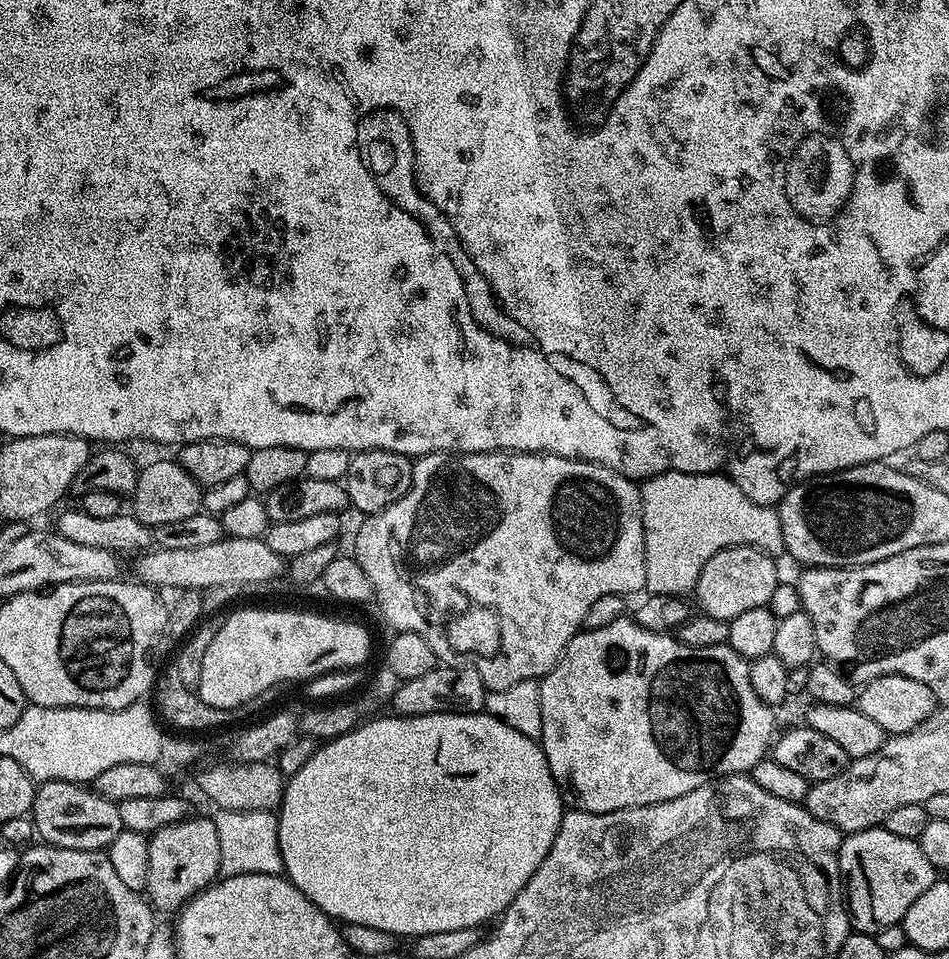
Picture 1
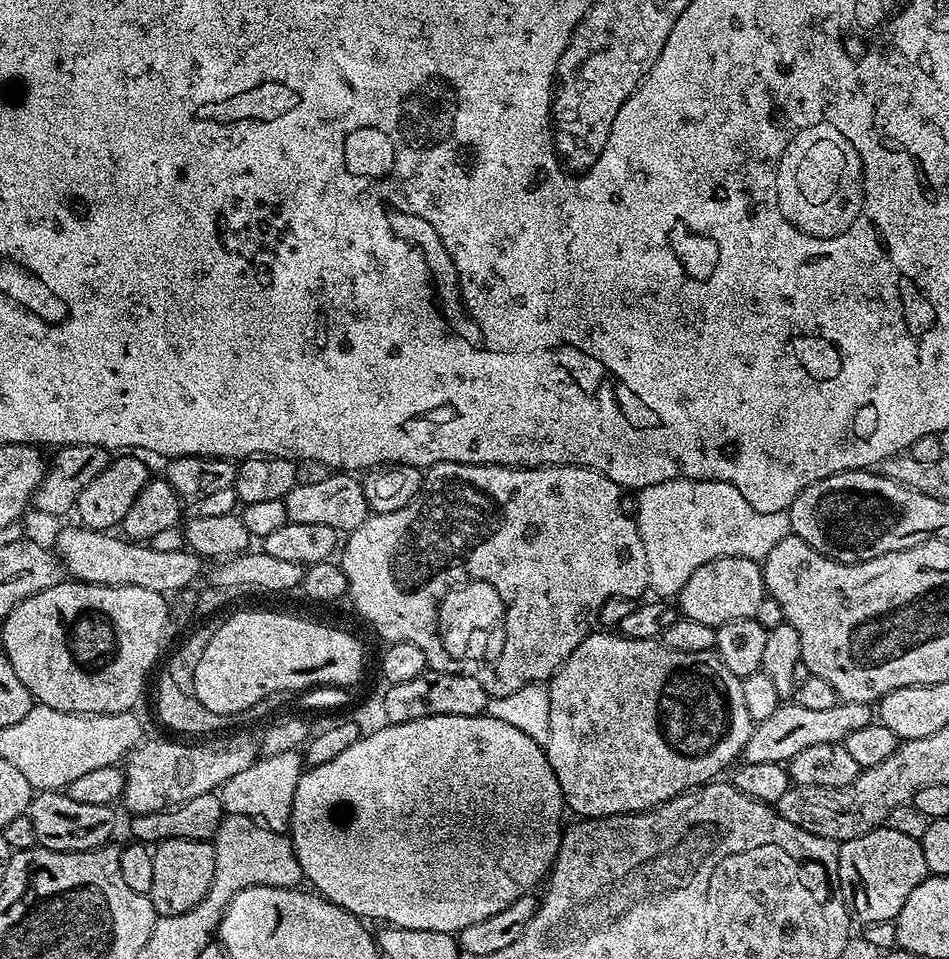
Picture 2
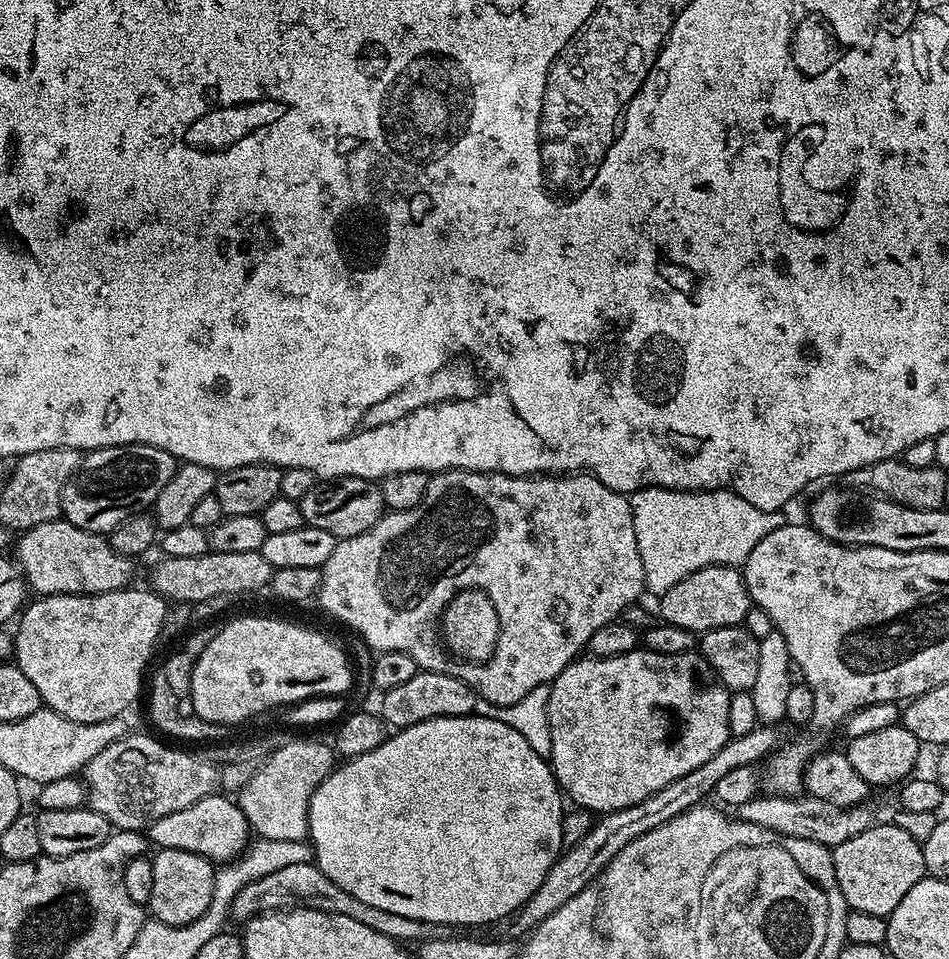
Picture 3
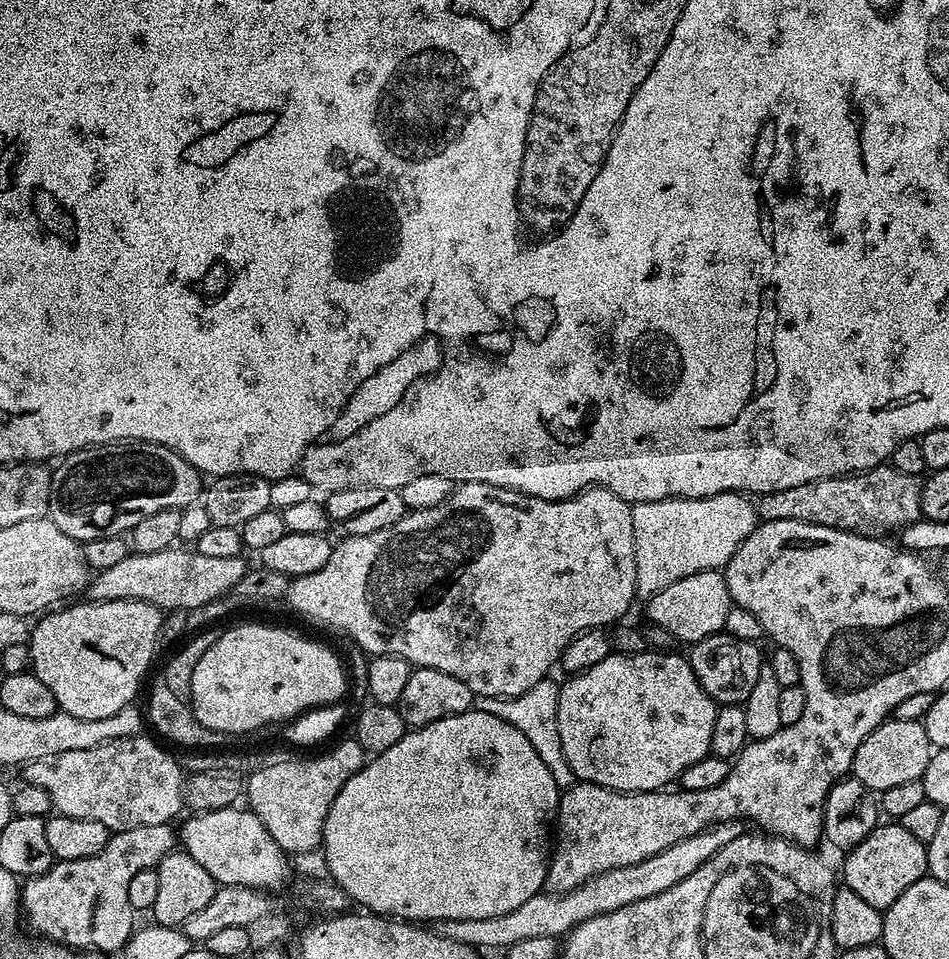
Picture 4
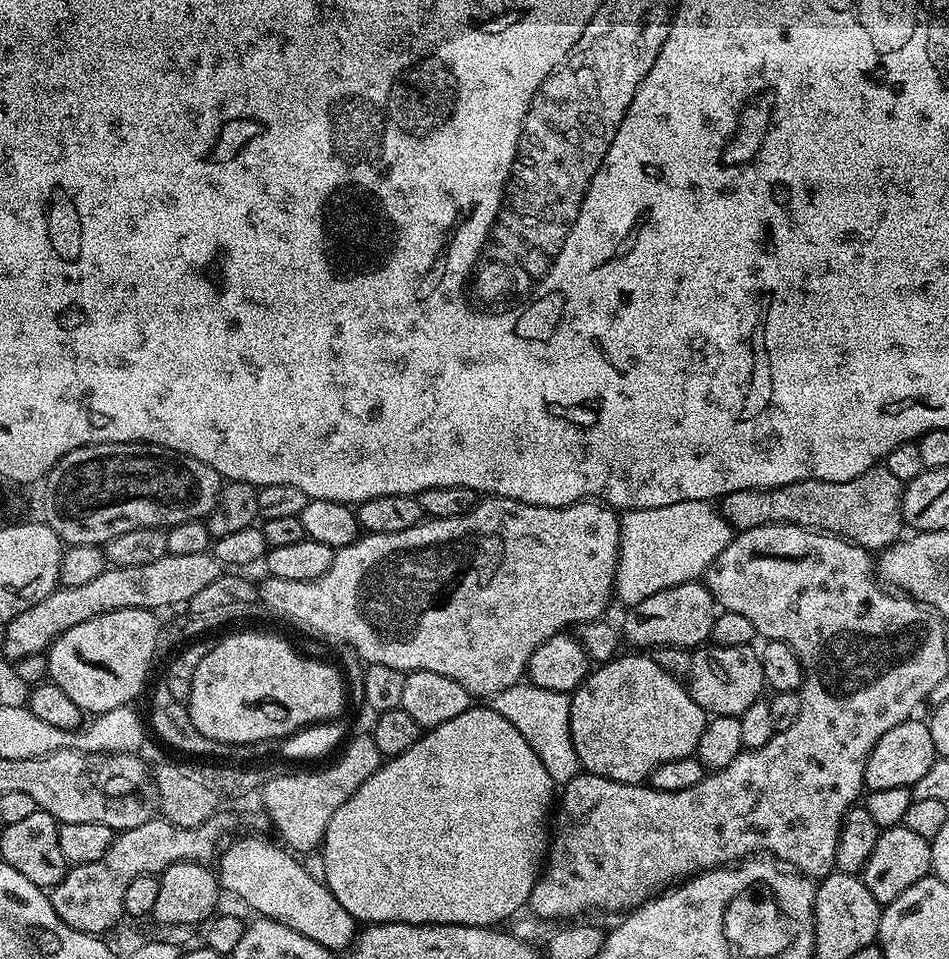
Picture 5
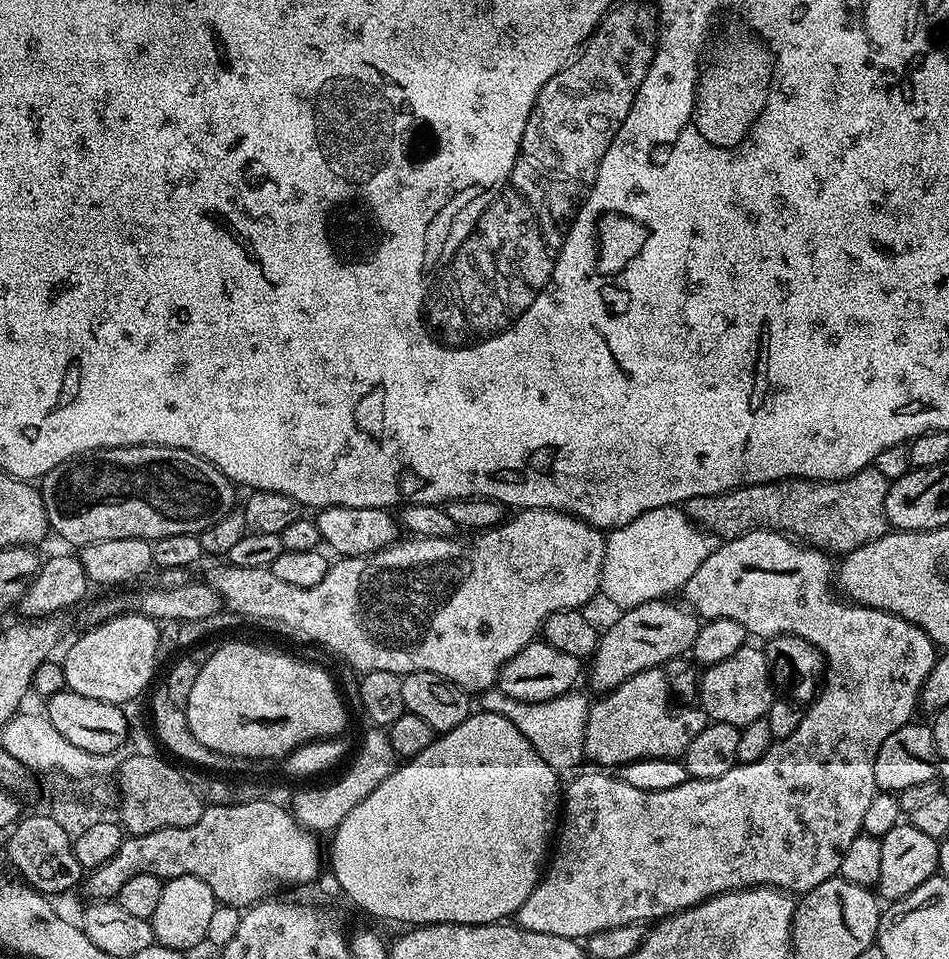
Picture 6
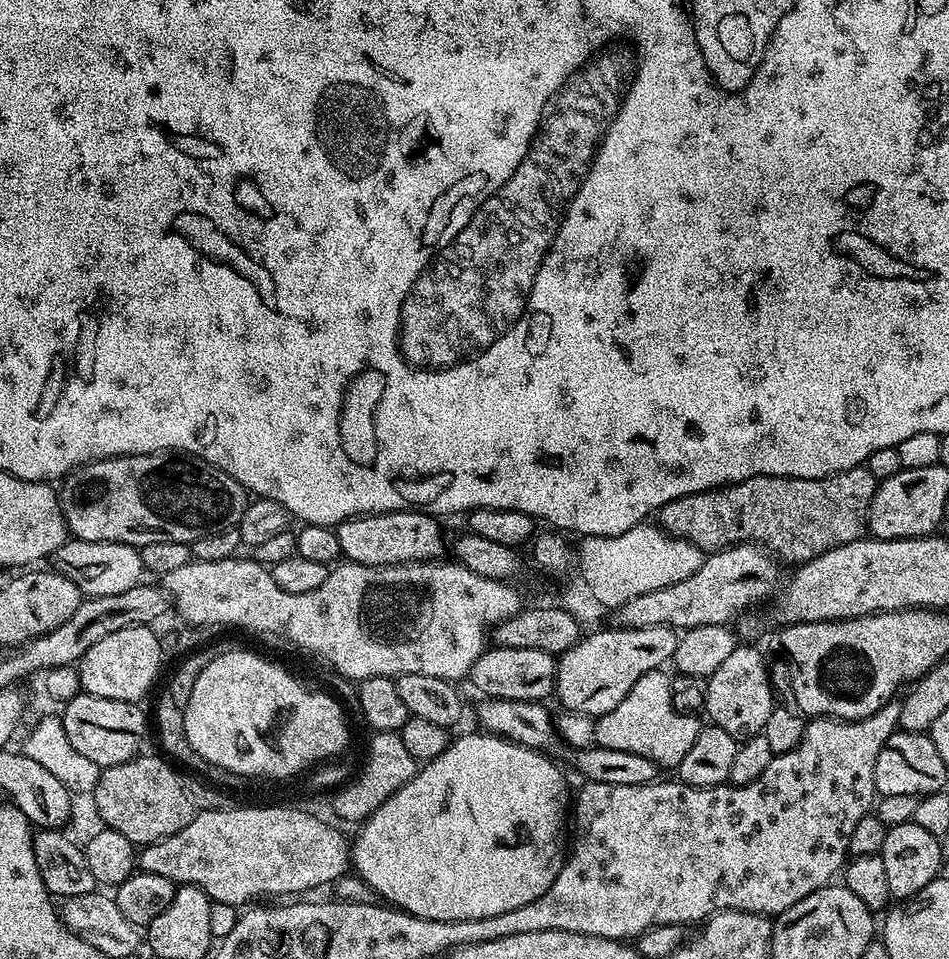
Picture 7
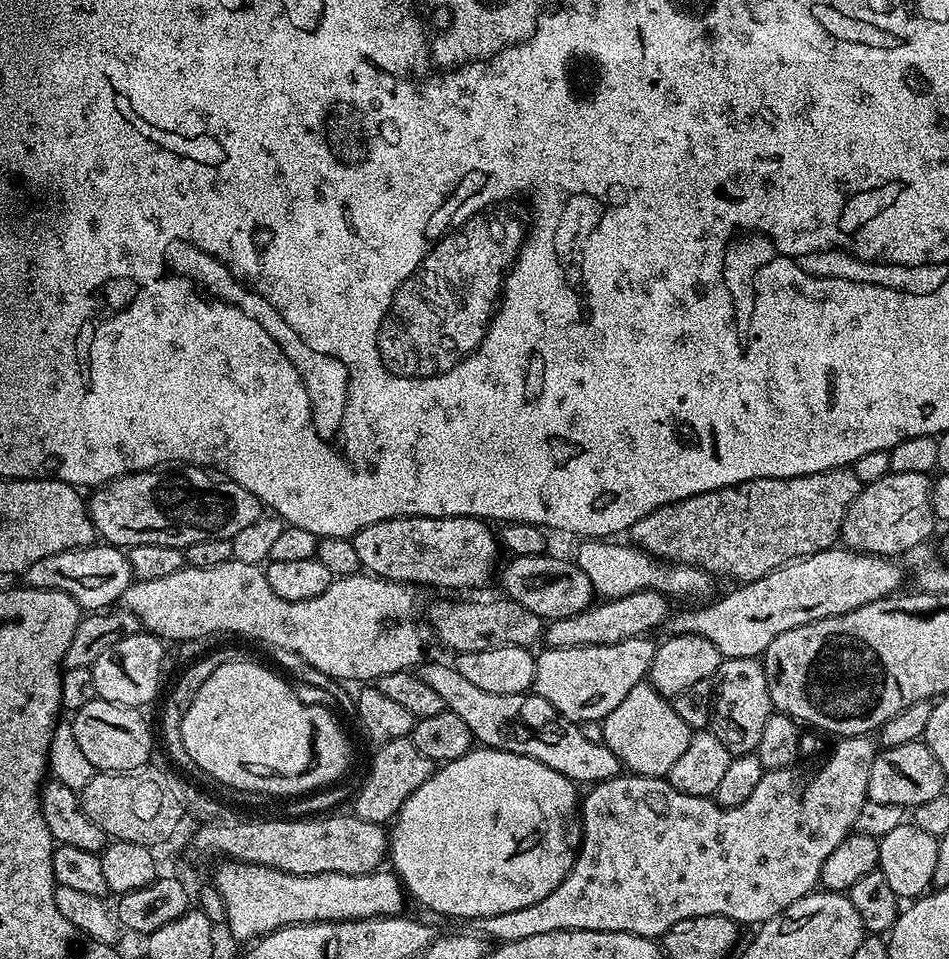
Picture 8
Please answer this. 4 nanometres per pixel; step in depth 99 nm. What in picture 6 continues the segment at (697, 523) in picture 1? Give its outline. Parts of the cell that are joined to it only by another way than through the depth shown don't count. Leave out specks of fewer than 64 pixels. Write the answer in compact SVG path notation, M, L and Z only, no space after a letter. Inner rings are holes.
M683 507L646 510L646 514L638 514L634 522L626 522L626 526L607 533L600 571L600 592L620 610L671 597L671 592L683 590L686 582L690 582L691 576L698 571L698 566L710 558L717 546L717 537L705 532L689 518Z

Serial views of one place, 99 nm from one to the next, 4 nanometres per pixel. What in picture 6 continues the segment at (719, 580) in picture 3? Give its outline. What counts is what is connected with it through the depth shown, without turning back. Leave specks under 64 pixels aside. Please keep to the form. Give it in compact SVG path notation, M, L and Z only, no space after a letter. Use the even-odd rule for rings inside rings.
M668 598L642 602L642 606L621 611L620 617L605 632L603 629L596 651L590 657L592 684L597 693L610 692L634 674L660 668L668 660L691 653L702 621L691 608L672 602Z

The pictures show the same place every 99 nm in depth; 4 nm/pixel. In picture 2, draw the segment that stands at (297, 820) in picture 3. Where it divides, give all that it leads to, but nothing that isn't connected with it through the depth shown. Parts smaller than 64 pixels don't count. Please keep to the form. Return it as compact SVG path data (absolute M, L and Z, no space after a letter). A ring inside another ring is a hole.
M299 751L287 752L286 754L274 754L273 756L260 756L246 770L241 770L230 778L218 790L221 809L230 816L245 816L251 820L258 820L265 824L270 830L287 833L292 818L292 807L294 806L294 790L300 781L301 772L305 771L306 761Z

